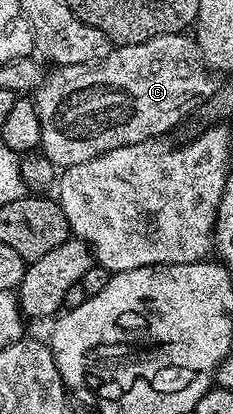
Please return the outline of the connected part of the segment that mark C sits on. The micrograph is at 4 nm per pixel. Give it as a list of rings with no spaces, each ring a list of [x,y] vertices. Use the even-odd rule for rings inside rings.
[[[186,33],[153,36],[153,40],[141,44],[115,46],[100,62],[52,69],[33,94],[37,120],[41,120],[41,154],[55,168],[66,168],[85,164],[85,160],[93,160],[110,150],[162,139],[182,118],[194,115],[203,101],[215,94],[215,78],[204,64],[194,37]]]

